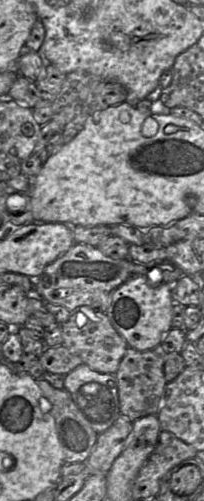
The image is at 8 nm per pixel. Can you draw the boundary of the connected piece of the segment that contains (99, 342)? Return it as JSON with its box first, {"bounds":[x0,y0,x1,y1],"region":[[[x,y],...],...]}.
{"bounds":[61,310,128,374],"region":[[[79,310],[74,311],[67,322],[61,325],[63,346],[71,353],[78,355],[84,364],[92,370],[104,374],[115,374],[119,364],[126,353],[128,345],[117,332],[105,312],[97,310],[94,313],[95,321],[90,320],[86,314]]]}

